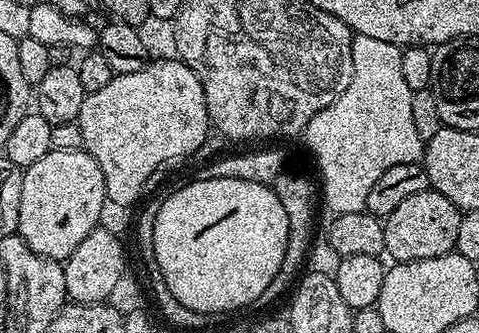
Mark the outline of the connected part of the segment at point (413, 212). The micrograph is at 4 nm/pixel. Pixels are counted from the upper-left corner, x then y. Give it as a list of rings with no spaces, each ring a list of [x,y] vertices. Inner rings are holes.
[[[435,191],[411,194],[391,210],[389,216],[384,217],[383,242],[385,243],[384,255],[390,256],[390,261],[406,264],[412,260],[426,260],[439,258],[454,251],[459,238],[459,222],[462,211],[443,198],[443,194]]]

